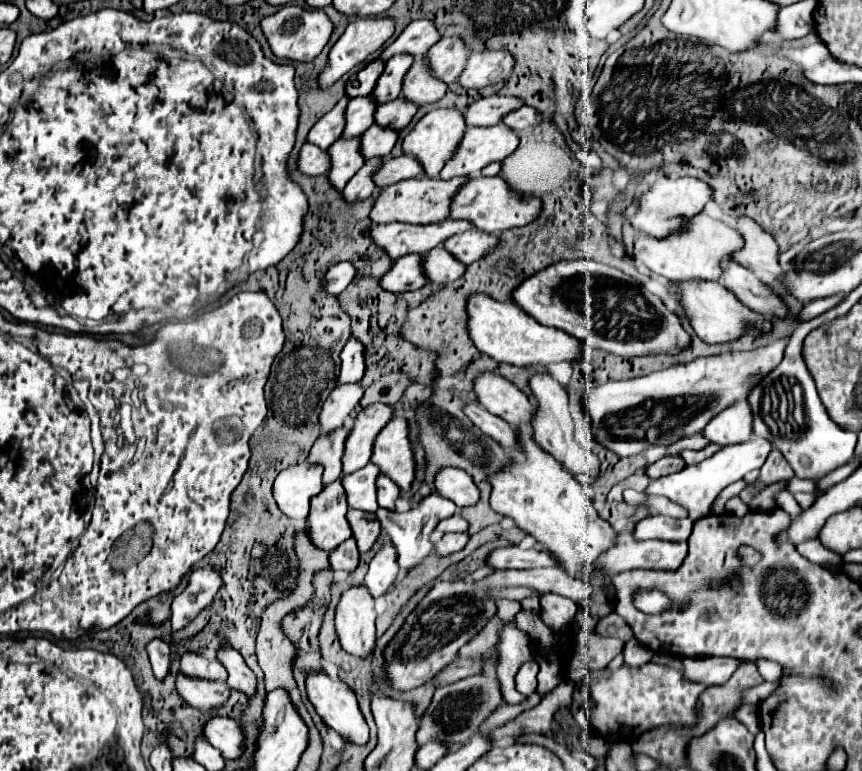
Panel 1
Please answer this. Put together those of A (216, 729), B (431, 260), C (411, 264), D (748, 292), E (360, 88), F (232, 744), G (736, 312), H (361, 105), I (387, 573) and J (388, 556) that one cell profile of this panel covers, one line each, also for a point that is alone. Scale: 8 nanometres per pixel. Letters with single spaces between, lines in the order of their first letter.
A F
B
C
D
E
G
H
I J

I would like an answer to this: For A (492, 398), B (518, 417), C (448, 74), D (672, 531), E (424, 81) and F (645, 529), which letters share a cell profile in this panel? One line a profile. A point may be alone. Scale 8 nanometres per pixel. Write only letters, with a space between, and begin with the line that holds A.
A B
C
D F
E

